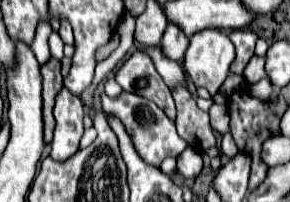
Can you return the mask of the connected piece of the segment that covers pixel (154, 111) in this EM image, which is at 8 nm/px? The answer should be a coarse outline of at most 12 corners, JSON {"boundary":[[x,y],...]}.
{"boundary":[[102,94],[146,164],[160,168],[188,144],[154,102]]}

